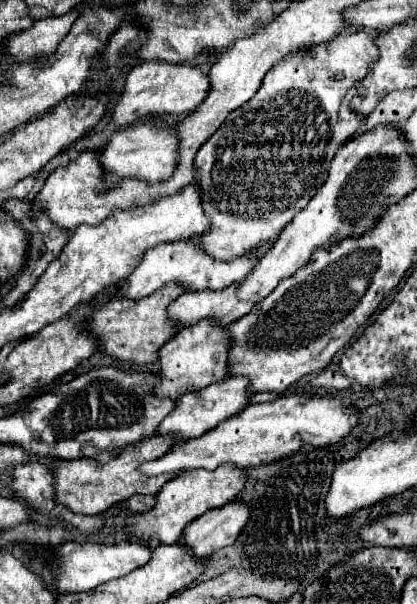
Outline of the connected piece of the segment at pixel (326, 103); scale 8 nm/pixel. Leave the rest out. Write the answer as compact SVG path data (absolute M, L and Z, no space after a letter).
M361 30L349 36L337 36L335 44L313 48L309 60L285 60L265 74L257 94L241 108L229 114L229 120L199 148L195 170L201 190L201 204L209 220L209 230L193 236L197 246L215 260L233 260L273 242L287 222L301 212L317 190L325 184L331 160L341 142L349 140L361 126L363 116L351 110L351 98L357 94L355 82L363 80L379 56L377 30Z

